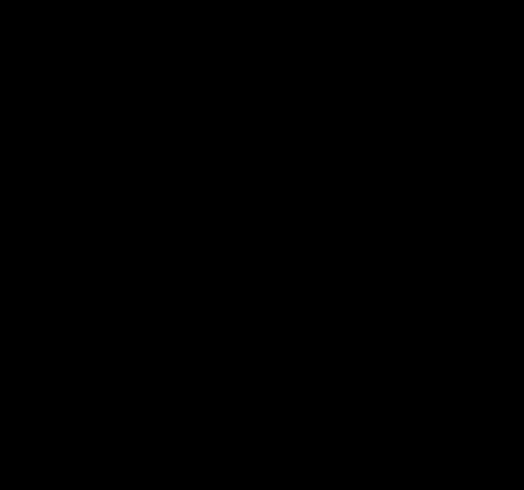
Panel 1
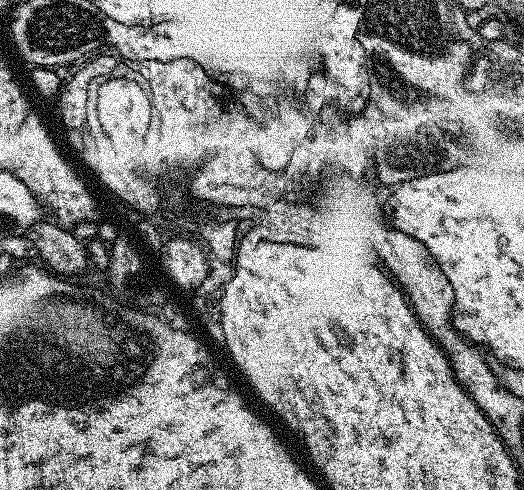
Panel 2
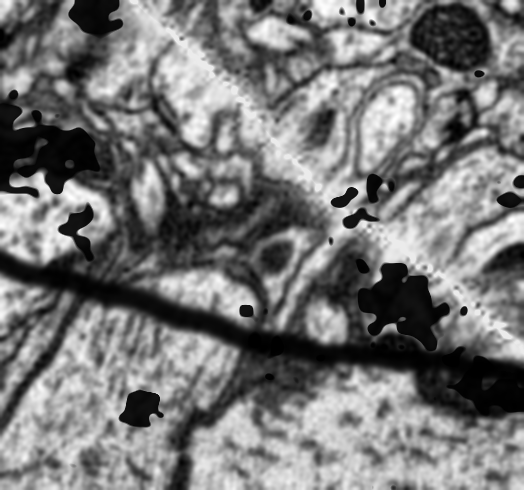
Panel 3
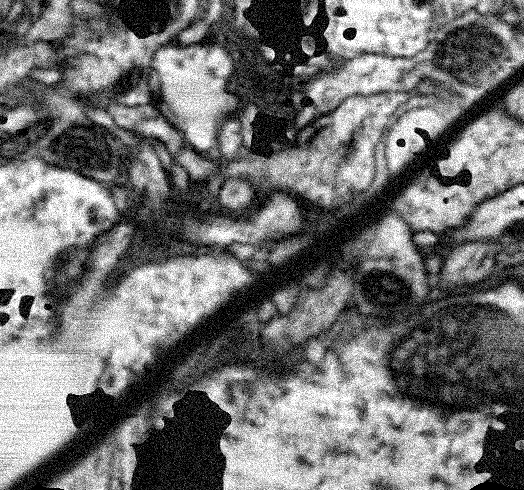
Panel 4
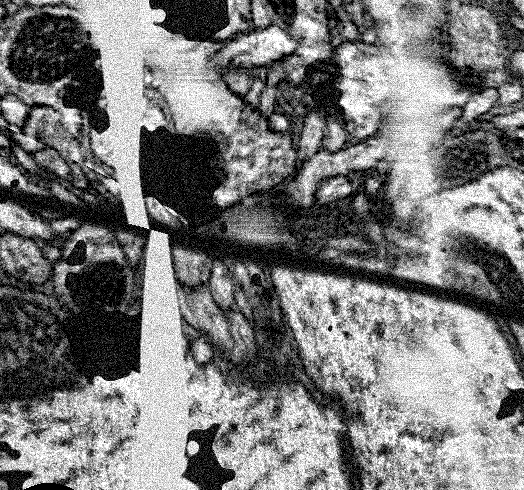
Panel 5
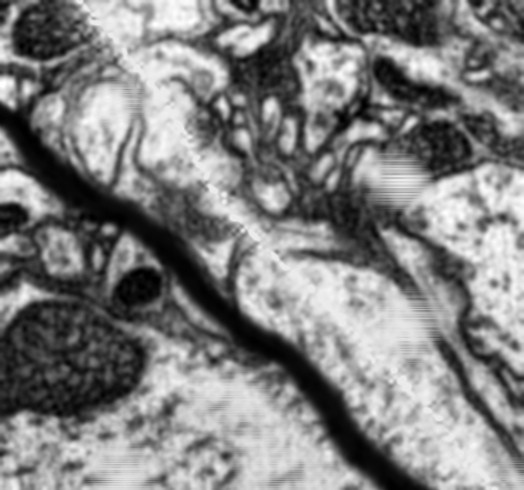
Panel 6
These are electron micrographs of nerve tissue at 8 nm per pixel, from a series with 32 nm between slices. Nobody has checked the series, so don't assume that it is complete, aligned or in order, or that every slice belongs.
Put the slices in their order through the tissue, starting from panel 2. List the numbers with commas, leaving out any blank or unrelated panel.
2, 6, 4, 3, 5

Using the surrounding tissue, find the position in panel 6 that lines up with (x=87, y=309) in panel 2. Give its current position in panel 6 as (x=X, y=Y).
(x=78, y=315)

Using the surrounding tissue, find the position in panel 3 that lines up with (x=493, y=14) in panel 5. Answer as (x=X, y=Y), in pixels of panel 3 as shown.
(x=62, y=0)

